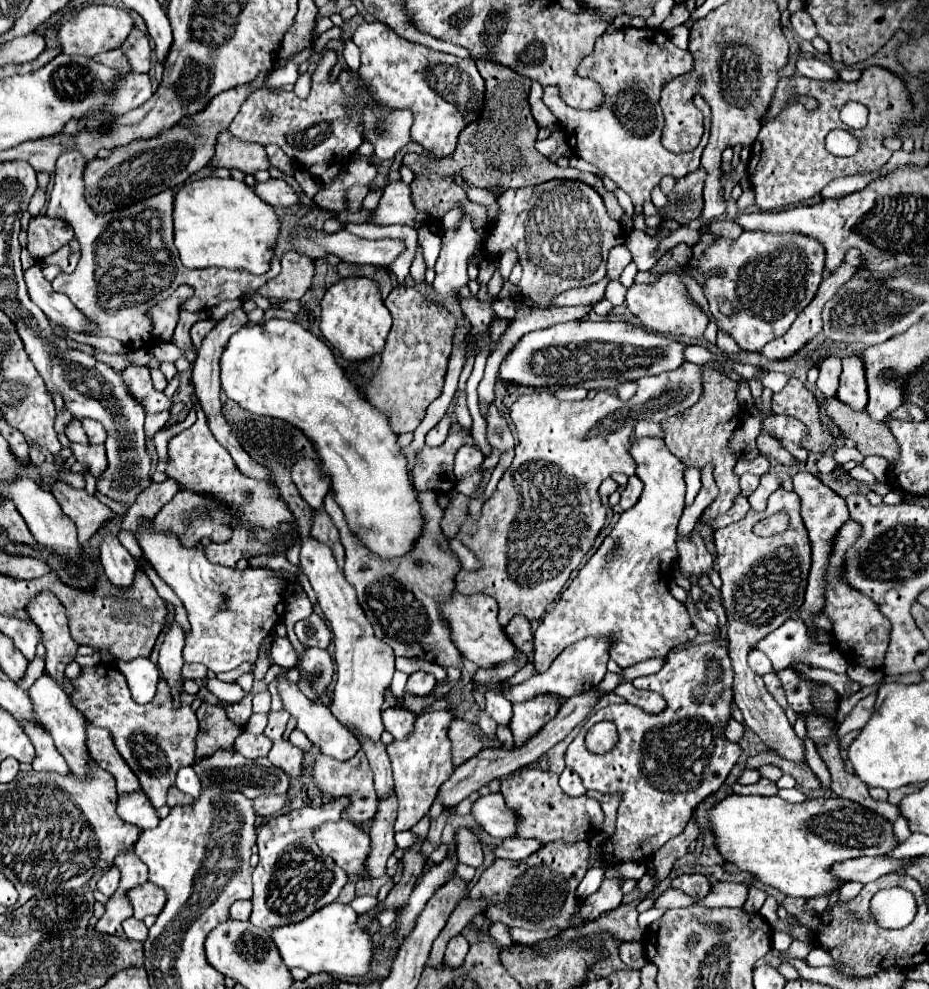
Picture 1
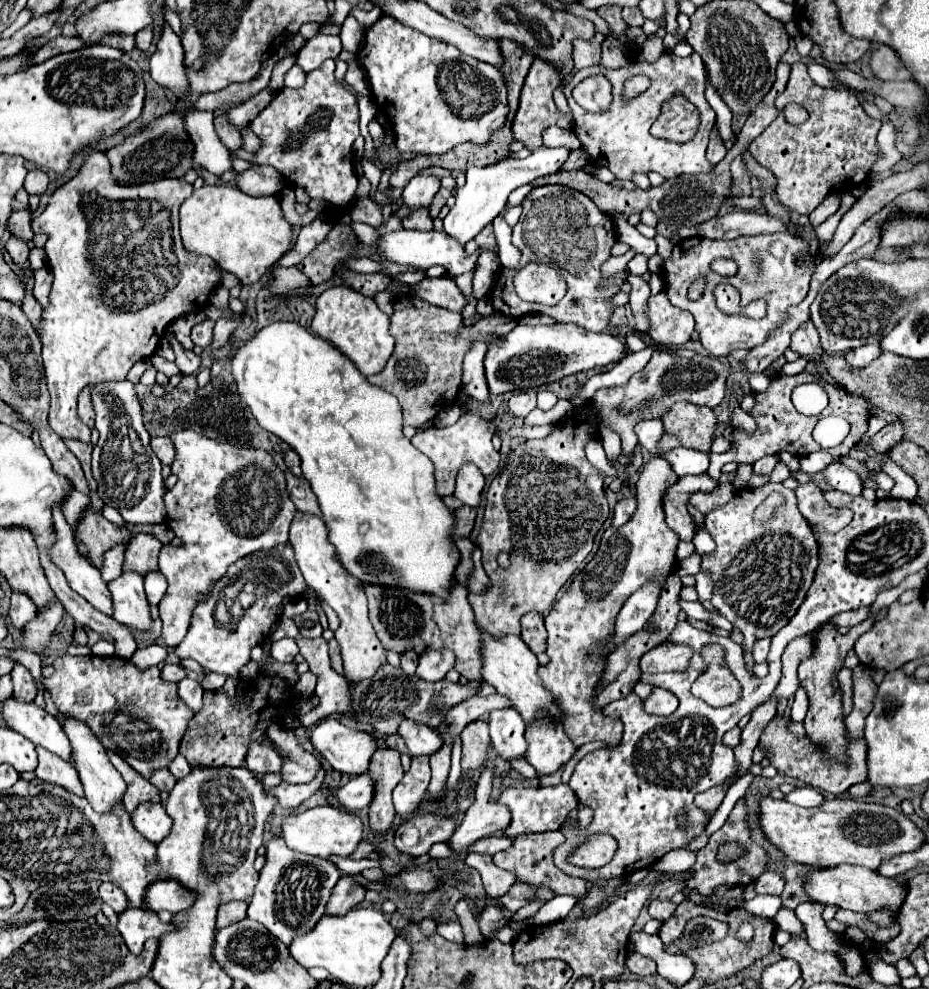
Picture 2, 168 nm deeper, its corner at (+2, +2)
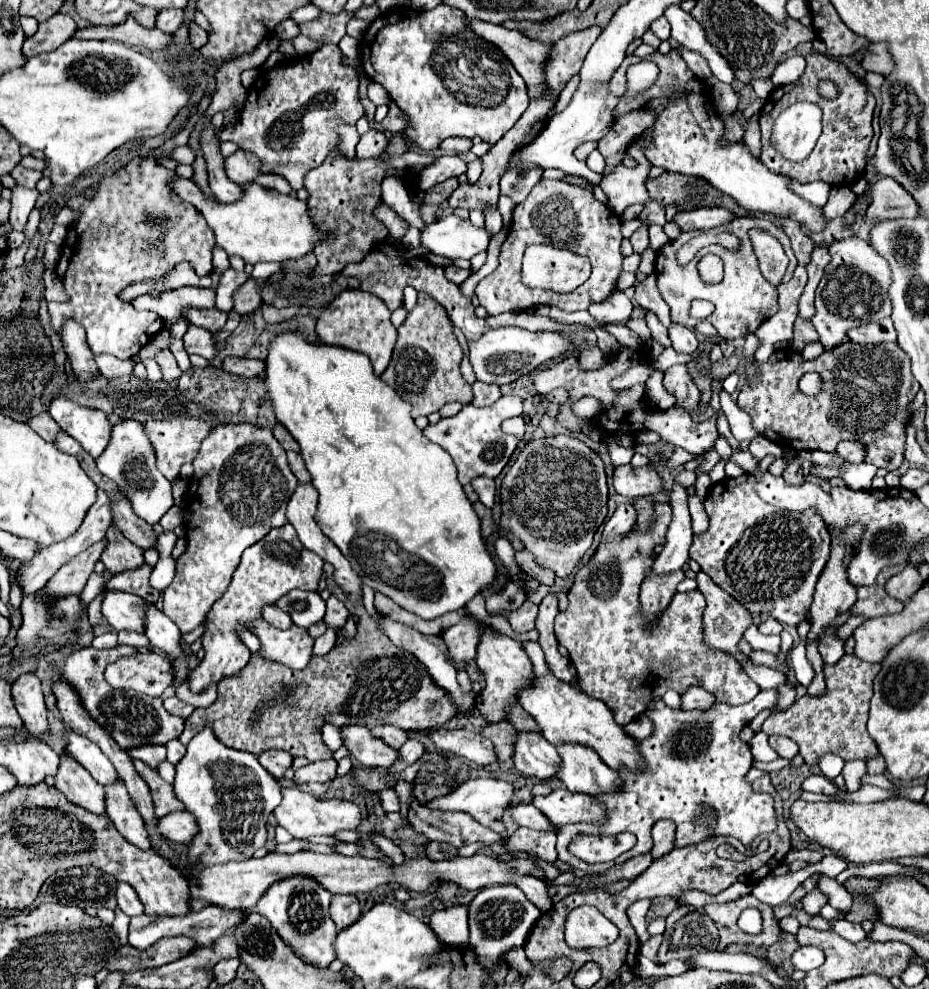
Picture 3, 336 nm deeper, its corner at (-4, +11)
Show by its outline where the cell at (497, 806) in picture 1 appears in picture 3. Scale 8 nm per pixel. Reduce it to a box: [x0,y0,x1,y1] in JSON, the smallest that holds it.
[533,788,607,826]

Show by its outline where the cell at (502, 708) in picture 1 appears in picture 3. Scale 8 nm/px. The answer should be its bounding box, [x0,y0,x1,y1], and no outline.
[515,732,559,780]

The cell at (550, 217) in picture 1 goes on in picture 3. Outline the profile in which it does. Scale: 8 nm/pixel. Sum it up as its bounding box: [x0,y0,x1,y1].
[475,180,621,314]

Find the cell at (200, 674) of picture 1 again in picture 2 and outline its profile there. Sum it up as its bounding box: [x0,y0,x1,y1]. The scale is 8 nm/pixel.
[161,663,187,683]

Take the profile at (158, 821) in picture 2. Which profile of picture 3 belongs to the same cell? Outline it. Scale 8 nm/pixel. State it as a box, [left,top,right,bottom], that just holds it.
[159,810,199,844]

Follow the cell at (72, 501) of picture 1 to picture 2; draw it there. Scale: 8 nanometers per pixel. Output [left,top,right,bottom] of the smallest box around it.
[77,505,131,567]

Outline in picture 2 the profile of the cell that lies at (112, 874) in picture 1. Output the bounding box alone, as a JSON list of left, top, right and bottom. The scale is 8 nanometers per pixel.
[99,883,127,913]

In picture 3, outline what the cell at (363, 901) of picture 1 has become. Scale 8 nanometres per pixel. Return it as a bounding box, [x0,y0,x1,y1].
[507,804,559,832]

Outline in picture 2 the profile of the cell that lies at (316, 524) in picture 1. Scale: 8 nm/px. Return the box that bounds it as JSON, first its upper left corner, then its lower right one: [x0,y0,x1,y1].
[285,471,321,517]

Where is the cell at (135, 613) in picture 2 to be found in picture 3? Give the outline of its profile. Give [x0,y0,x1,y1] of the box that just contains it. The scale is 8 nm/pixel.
[145,604,189,688]

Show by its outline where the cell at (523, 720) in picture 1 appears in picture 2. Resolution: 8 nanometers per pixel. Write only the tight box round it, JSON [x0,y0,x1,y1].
[525,719,575,773]

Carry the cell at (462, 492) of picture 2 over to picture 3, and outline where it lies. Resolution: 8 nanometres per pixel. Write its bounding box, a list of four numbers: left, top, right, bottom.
[473,476,495,508]

